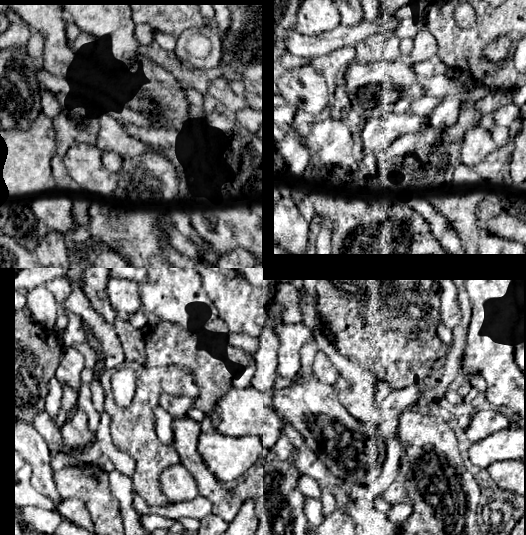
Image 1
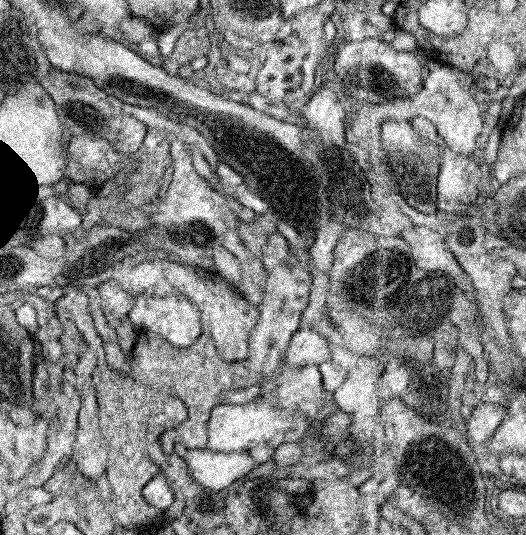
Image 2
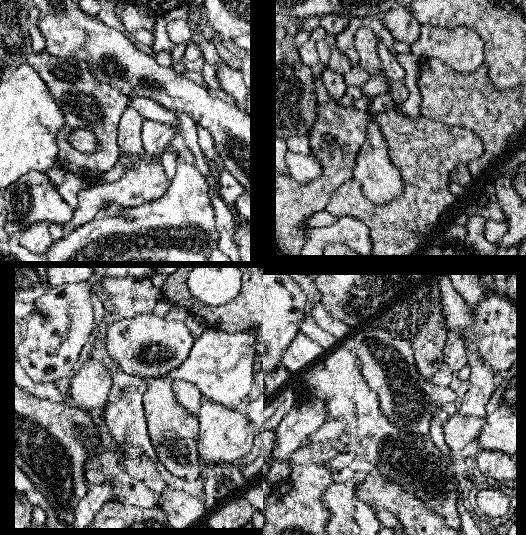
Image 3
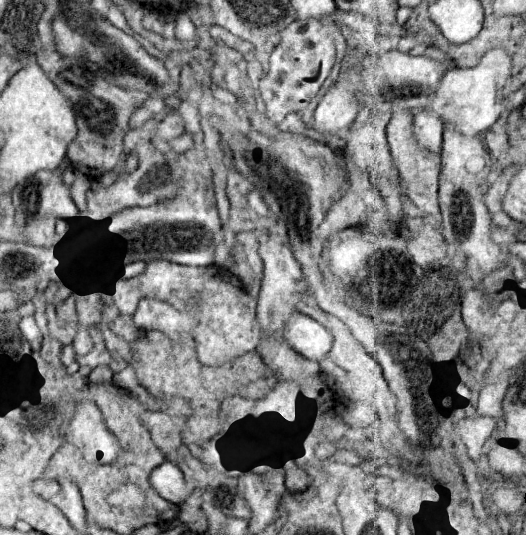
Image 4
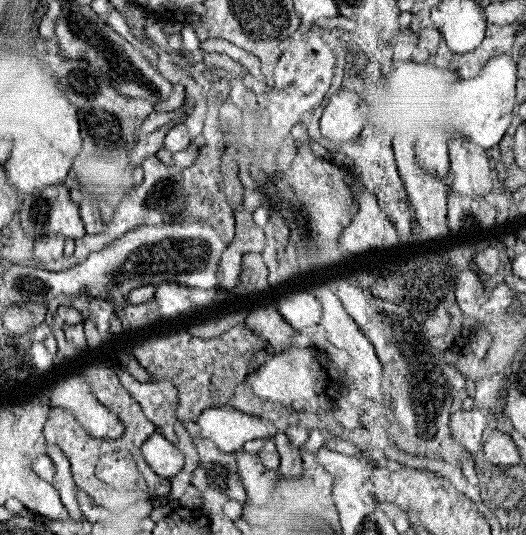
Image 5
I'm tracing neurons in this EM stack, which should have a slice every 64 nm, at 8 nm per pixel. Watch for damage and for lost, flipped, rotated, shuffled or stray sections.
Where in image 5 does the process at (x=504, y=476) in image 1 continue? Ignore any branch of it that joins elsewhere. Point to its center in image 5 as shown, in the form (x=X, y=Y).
(x=500, y=450)

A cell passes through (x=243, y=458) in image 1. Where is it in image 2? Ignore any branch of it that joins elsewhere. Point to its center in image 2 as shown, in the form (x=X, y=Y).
(x=214, y=472)

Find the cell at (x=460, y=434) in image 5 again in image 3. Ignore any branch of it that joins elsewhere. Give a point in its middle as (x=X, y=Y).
(x=460, y=430)

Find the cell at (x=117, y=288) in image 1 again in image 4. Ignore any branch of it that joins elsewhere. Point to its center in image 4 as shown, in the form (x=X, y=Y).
(x=127, y=293)

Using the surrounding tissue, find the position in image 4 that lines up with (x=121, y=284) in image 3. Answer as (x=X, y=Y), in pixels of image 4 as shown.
(x=364, y=19)

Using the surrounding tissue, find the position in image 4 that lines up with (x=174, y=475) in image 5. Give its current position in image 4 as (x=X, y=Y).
(x=183, y=500)

